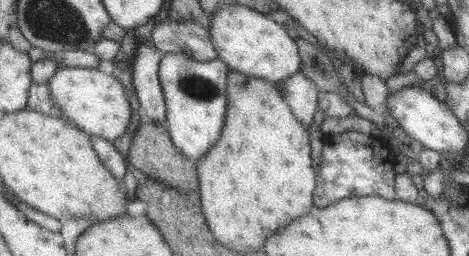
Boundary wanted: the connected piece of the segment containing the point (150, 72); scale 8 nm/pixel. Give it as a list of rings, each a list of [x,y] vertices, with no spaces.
[[[152,41],[138,43],[132,70],[134,91],[141,107],[153,121],[162,124],[167,118],[167,103],[159,74],[163,54]]]

